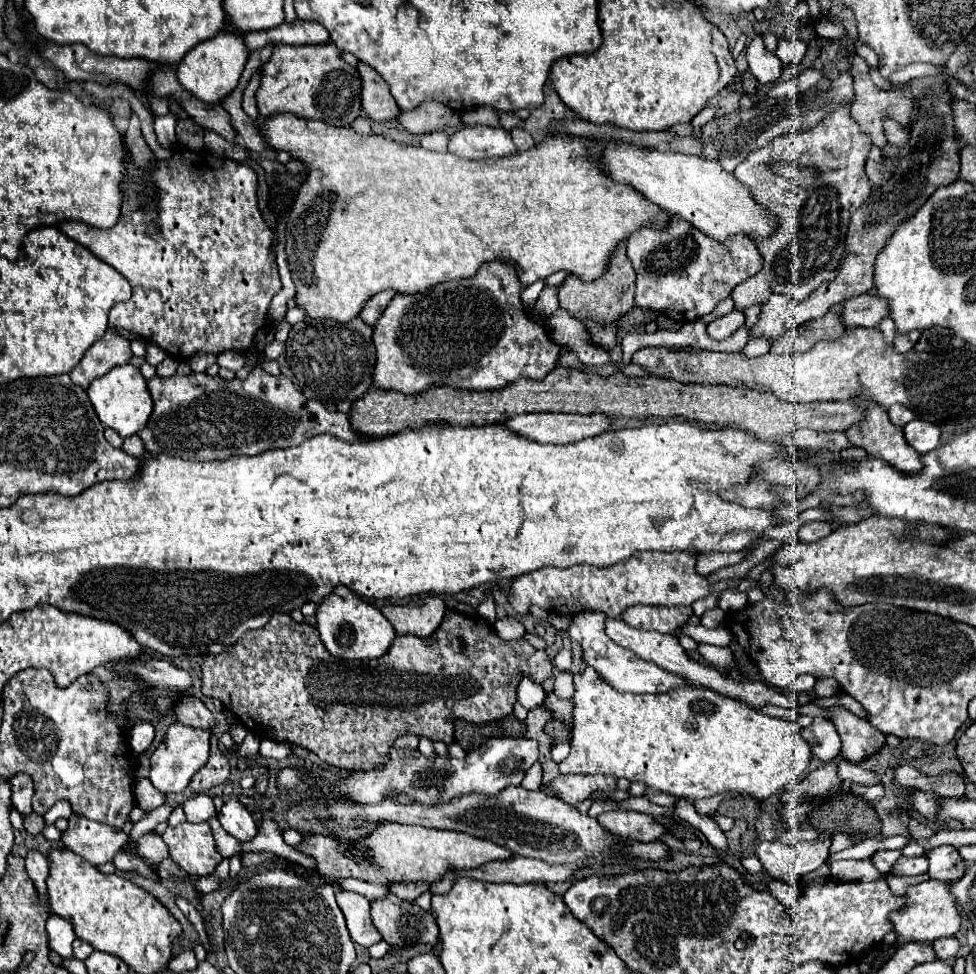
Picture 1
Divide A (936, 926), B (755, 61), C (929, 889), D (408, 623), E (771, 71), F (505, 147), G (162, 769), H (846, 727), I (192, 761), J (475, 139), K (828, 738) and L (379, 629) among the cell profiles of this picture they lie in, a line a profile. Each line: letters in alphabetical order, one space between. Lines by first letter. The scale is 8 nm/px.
A C
B E
D
F J
G I
H
K
L

